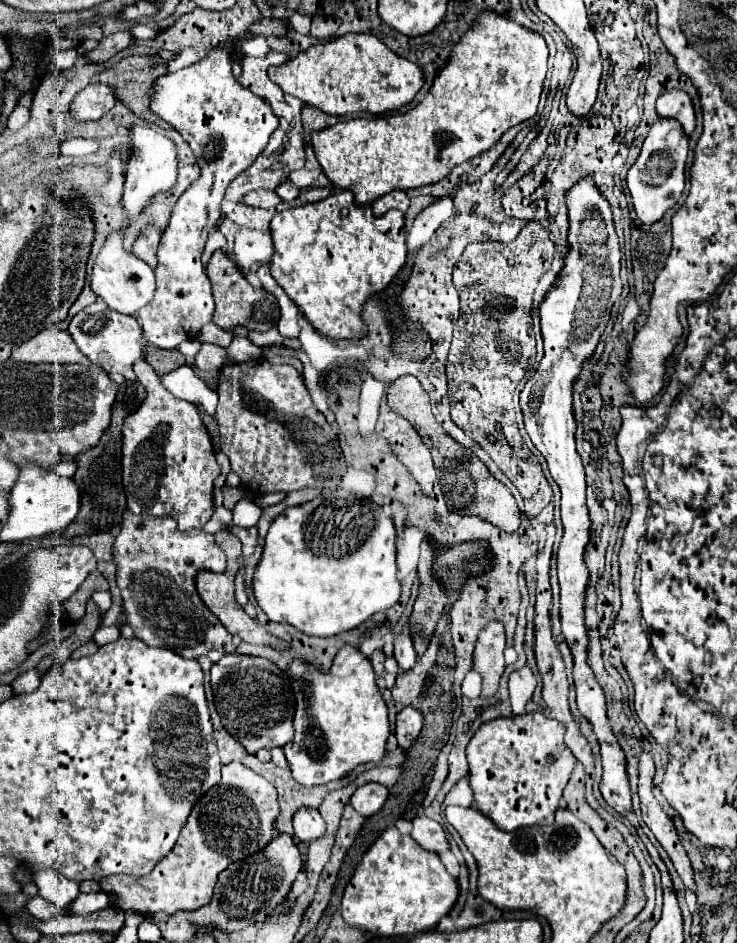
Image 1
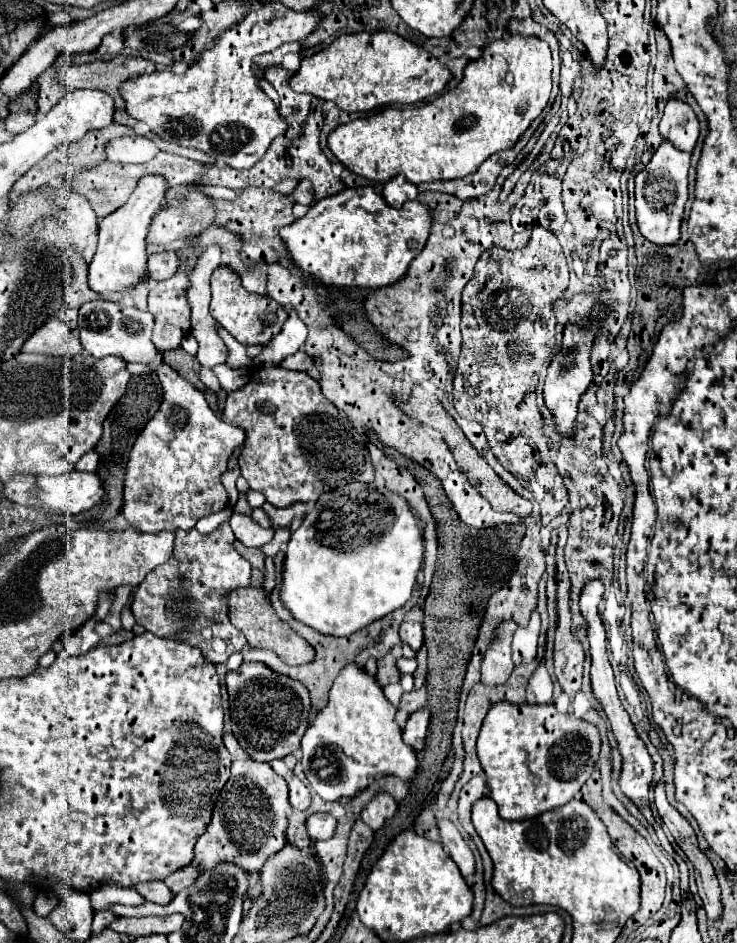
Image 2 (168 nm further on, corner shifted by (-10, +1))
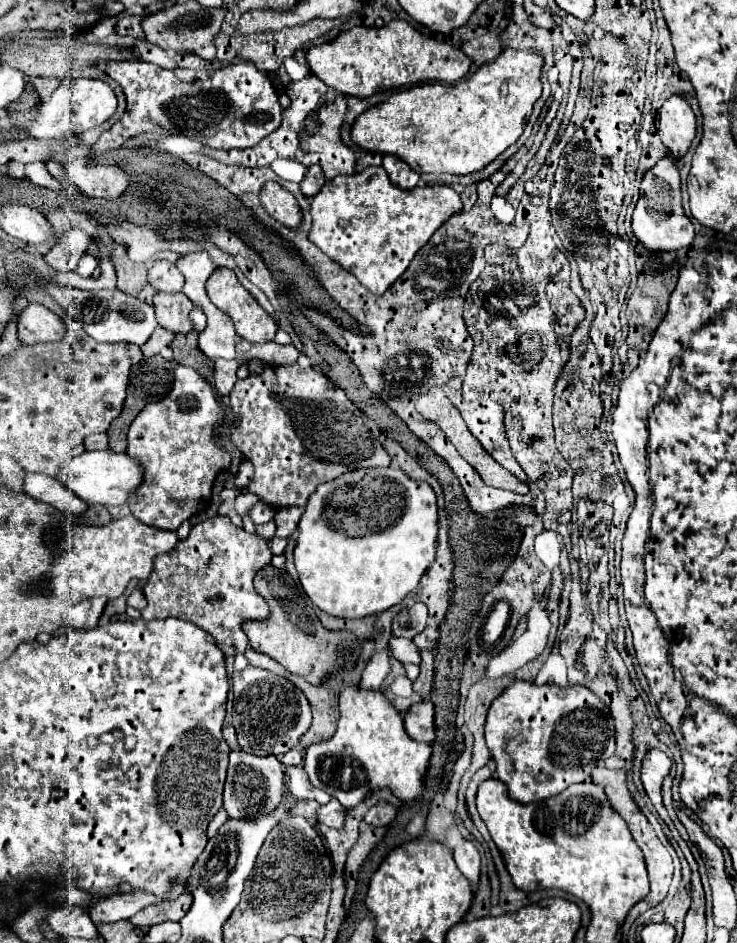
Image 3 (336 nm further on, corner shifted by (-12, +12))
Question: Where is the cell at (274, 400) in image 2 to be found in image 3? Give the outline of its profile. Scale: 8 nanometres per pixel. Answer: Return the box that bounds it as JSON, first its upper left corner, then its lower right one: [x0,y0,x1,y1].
[226,363,390,509]

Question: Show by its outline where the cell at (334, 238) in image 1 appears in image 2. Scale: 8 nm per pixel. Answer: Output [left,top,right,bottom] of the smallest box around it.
[280,186,430,288]

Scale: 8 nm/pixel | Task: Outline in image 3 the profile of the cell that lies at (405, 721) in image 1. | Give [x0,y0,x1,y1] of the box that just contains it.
[404,701,436,743]

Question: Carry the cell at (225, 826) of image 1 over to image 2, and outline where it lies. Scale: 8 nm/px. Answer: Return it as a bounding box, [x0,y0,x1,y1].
[164,760,292,896]

